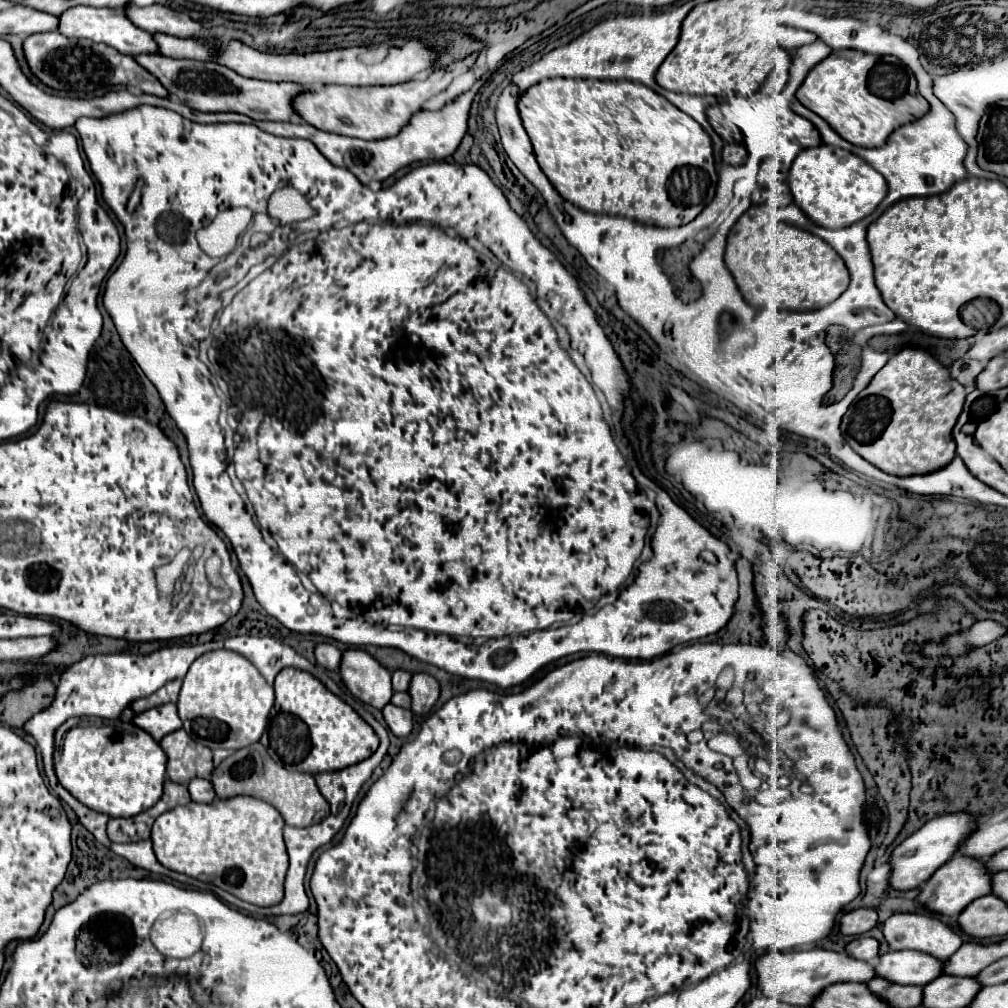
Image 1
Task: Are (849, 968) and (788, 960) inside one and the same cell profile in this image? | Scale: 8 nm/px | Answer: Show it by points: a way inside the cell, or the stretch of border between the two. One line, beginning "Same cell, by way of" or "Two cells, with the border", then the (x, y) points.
Same cell, by way of (819, 956)

